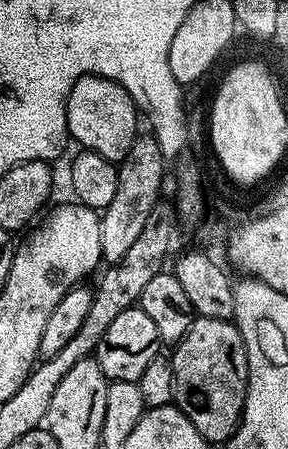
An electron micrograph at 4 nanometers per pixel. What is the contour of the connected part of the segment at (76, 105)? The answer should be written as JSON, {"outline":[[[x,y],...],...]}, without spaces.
{"outline":[[[89,72],[72,85],[66,96],[66,130],[85,151],[102,156],[106,161],[119,164],[130,152],[138,137],[136,103],[119,81],[98,78]]]}

